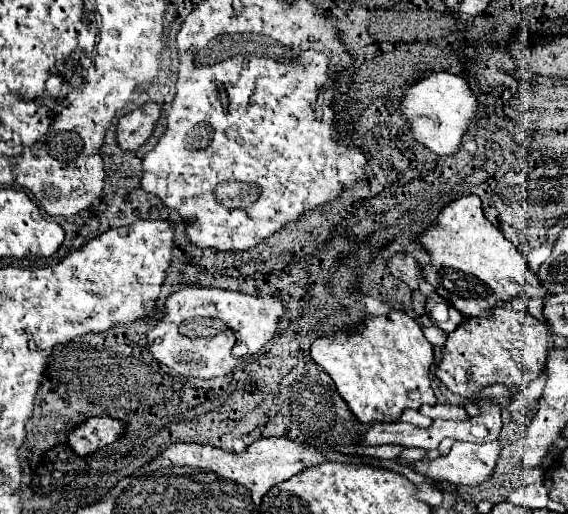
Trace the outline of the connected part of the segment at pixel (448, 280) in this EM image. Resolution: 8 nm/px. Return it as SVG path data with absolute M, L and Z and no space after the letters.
M463 195L443 205L435 223L419 233L415 241L431 259L429 265L421 265L423 279L459 313L485 313L489 305L505 305L507 297L513 295L525 295L525 301L529 297L539 297L543 301L549 297L549 291L539 285L537 271L531 271L527 259L515 249L515 245L485 219L477 195Z

